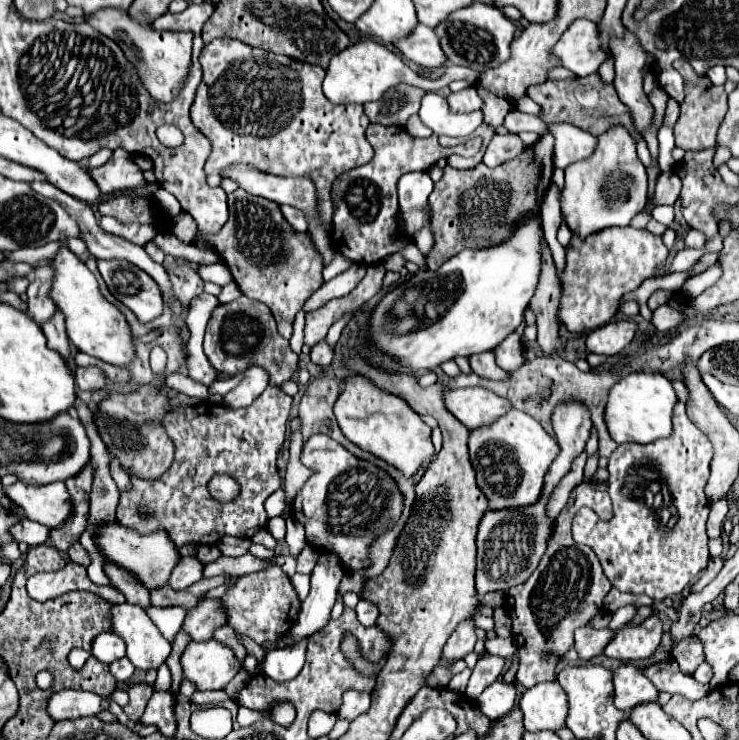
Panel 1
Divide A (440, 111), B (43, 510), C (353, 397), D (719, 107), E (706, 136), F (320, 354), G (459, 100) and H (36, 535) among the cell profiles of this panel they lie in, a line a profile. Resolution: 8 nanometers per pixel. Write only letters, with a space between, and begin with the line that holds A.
A
B
C
D E
F
G
H

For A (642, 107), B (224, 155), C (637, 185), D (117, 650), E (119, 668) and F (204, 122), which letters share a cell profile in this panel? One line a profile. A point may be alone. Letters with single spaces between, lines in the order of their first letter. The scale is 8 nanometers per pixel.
A
B F
C
D
E

